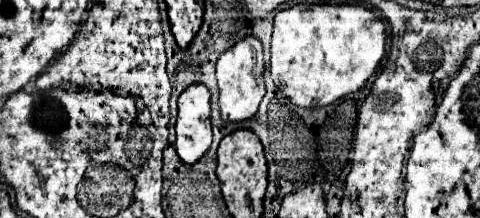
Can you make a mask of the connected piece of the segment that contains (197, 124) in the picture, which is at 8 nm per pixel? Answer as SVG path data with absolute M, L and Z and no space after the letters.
M188 86L178 98L174 148L184 164L194 164L206 154L210 144L210 92L206 86Z

